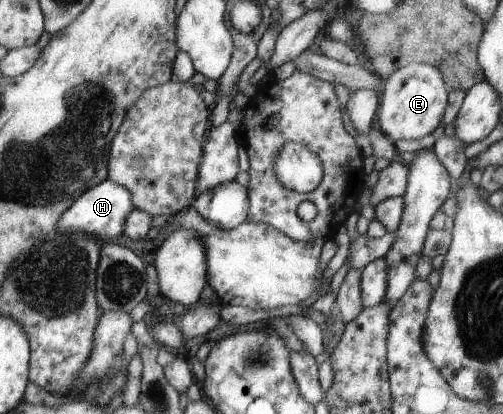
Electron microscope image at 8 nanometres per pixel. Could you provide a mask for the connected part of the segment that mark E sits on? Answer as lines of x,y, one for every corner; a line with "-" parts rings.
406,64
384,80
376,112
378,129
394,143
398,139
418,139
436,129
446,107
446,89
437,68
428,64

